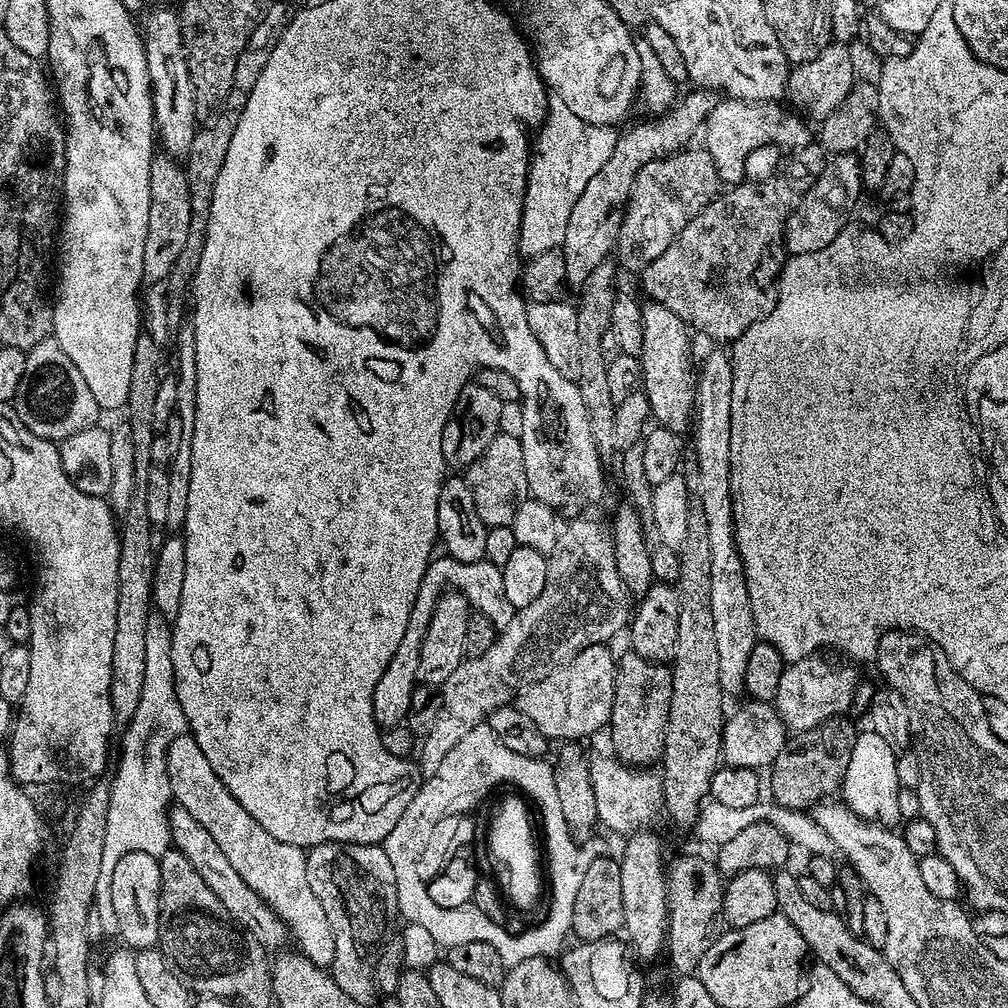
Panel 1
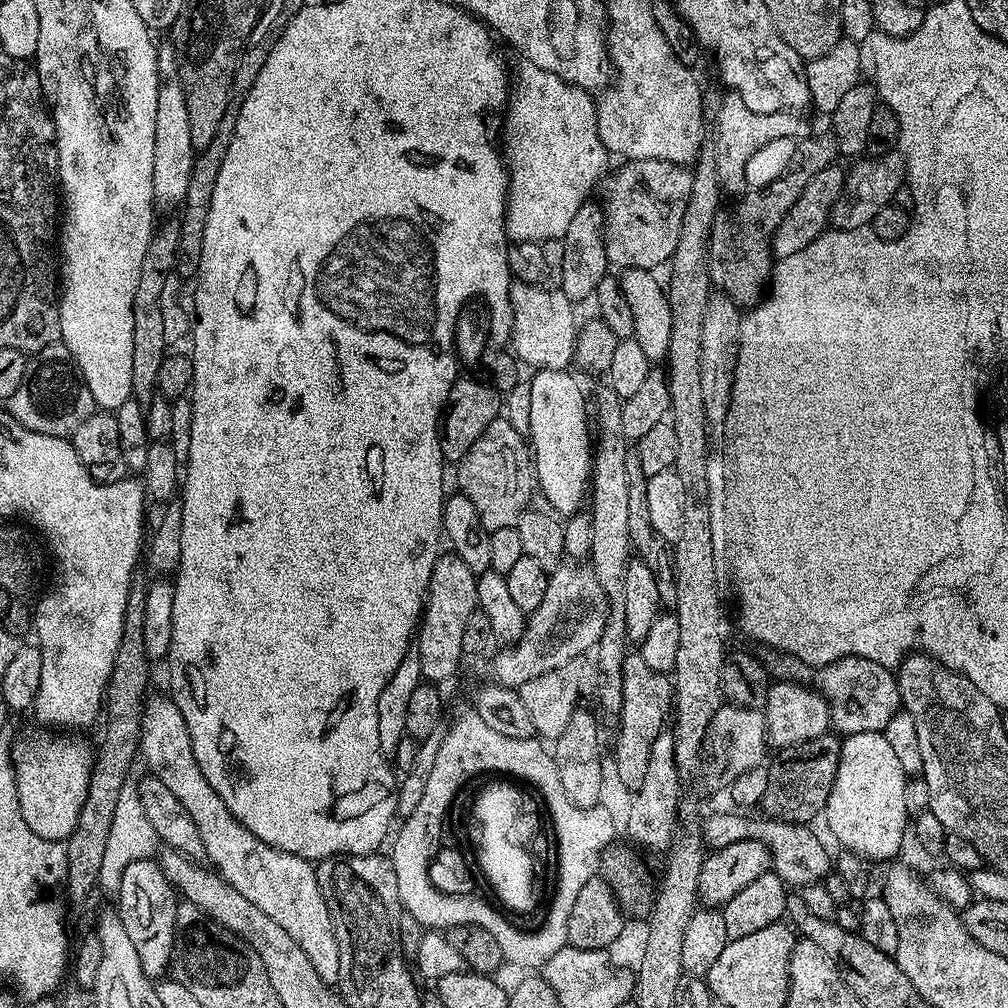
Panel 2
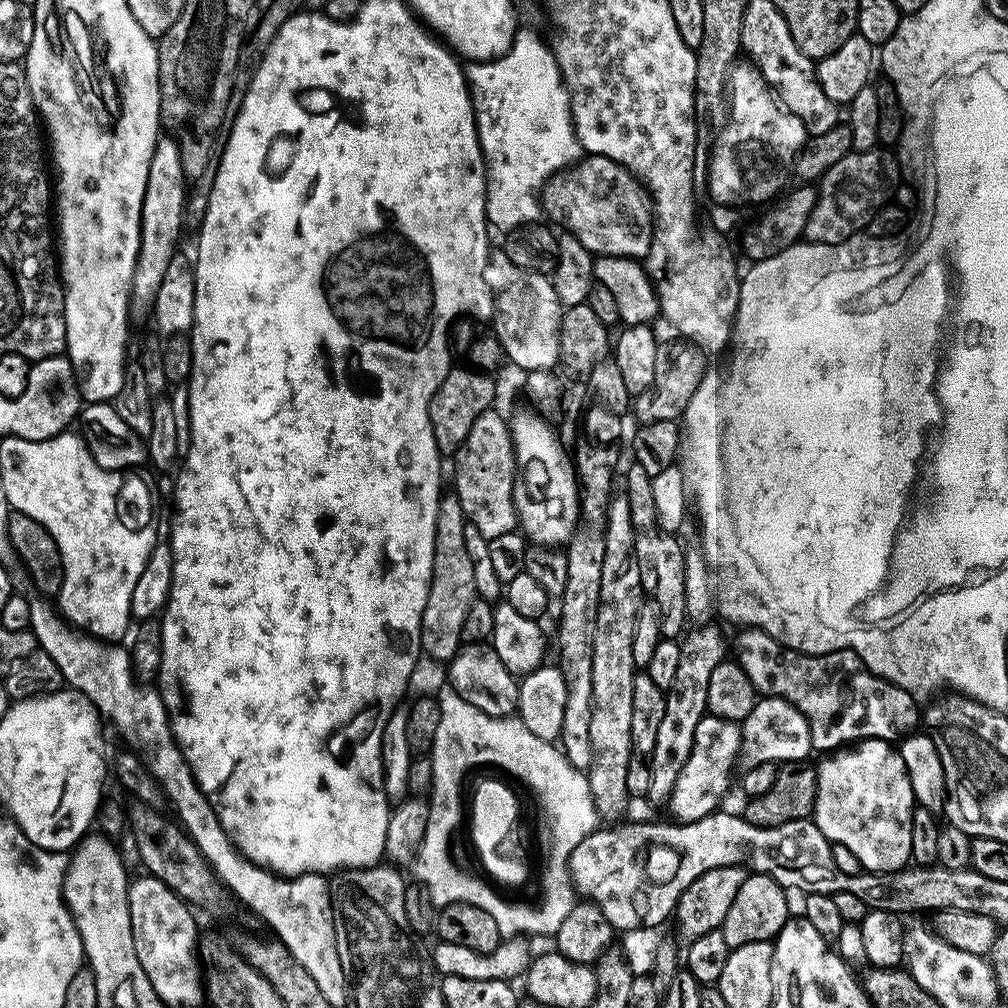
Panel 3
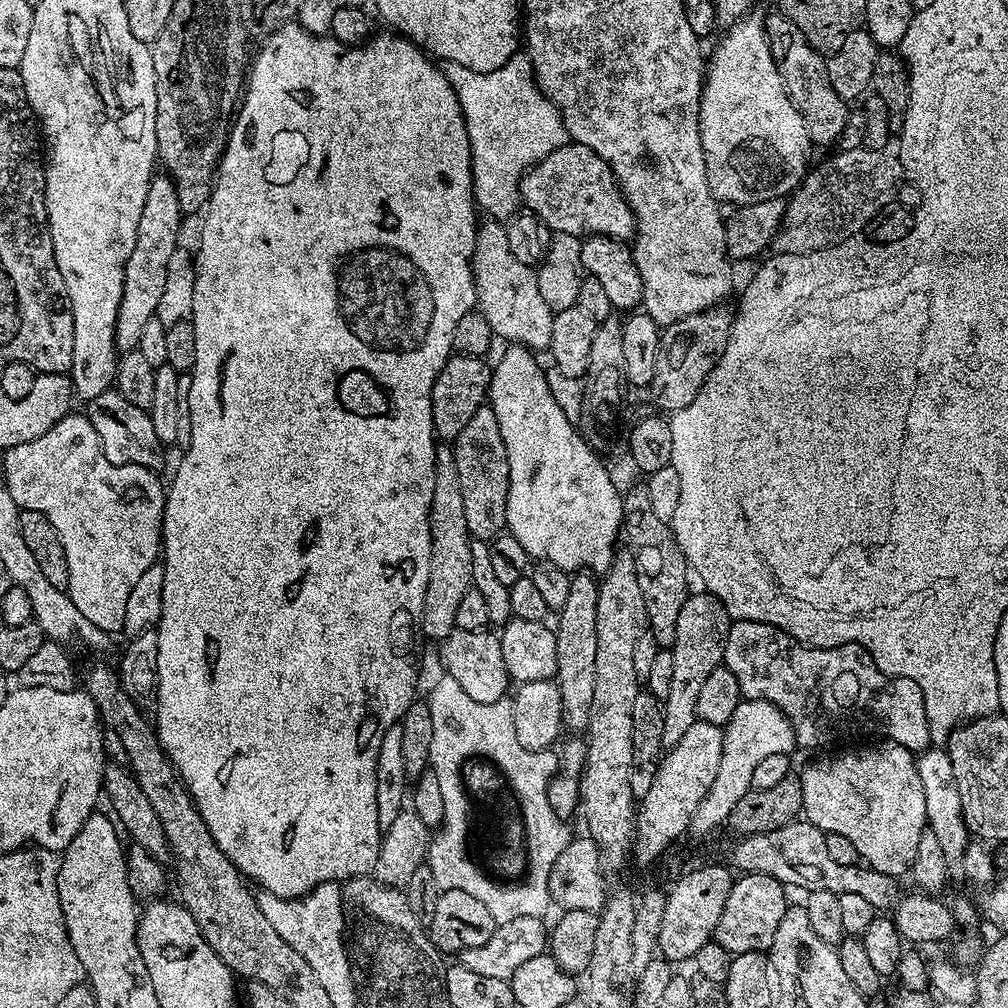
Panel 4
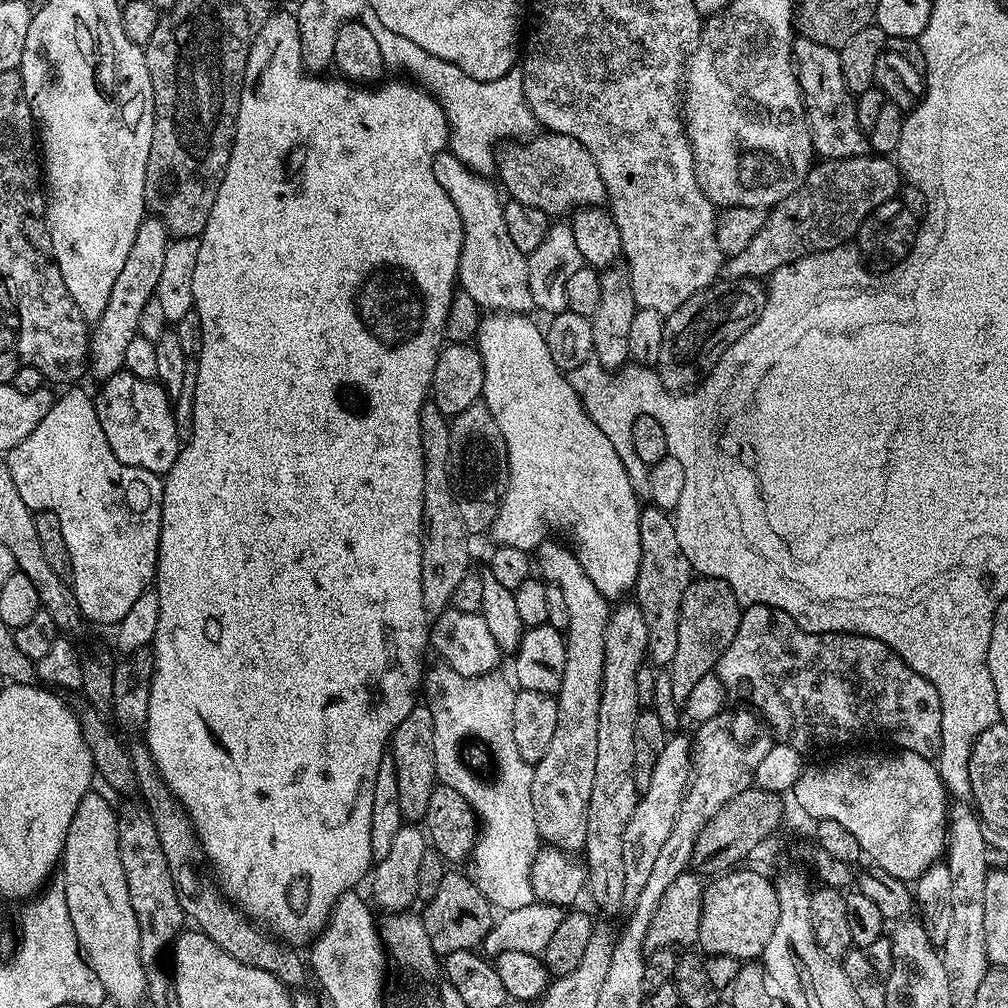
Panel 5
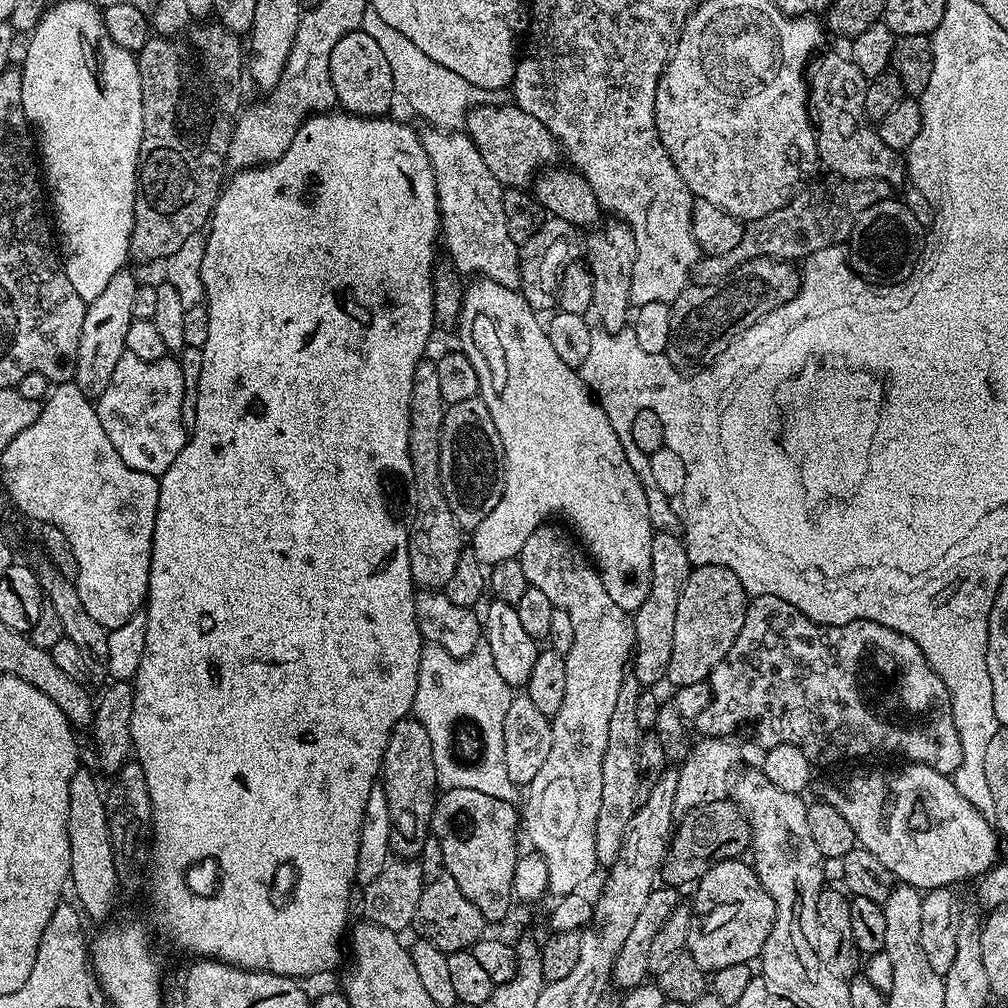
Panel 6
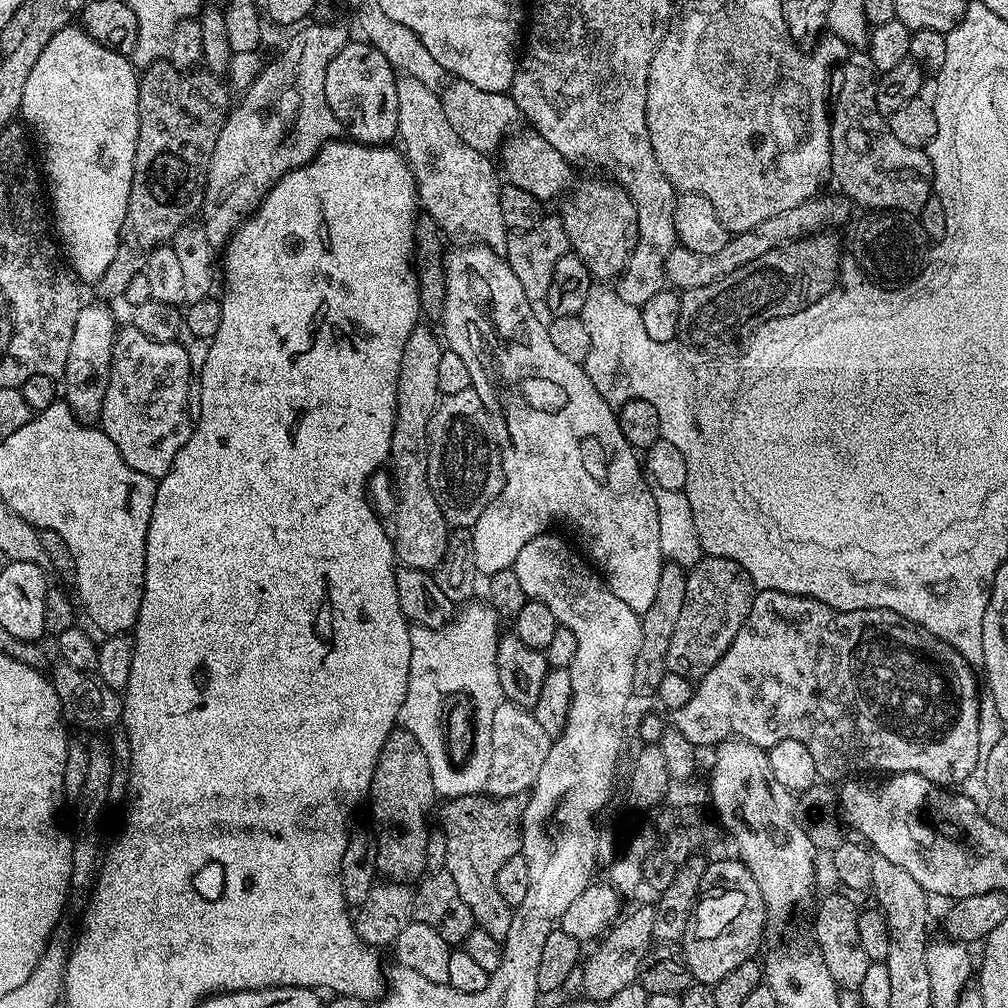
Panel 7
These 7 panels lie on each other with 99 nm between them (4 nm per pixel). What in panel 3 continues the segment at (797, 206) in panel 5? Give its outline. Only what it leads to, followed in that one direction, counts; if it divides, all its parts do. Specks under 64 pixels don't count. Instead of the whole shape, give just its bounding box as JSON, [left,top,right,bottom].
[803,147,902,244]

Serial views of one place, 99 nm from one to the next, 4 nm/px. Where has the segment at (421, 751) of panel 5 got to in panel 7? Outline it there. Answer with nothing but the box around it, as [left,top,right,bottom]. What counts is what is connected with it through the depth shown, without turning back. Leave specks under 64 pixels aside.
[370,726,438,885]

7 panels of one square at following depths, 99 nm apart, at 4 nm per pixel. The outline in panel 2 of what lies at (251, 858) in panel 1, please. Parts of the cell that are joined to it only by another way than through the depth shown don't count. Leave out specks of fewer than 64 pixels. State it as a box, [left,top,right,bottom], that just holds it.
[138,695,339,986]

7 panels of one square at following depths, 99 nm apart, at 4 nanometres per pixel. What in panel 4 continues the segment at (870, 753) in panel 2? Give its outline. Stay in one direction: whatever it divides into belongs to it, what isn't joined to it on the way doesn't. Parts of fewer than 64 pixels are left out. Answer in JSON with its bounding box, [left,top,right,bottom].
[799,742,926,878]

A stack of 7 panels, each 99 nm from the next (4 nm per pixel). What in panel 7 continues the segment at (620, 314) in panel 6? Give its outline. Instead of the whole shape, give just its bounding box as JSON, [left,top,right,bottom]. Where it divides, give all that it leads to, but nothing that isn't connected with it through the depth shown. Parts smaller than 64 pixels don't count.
[558,180,640,282]

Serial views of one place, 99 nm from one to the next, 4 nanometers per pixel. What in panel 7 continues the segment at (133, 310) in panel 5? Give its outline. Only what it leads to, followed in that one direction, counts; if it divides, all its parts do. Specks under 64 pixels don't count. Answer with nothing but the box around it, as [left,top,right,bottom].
[62,303,118,425]

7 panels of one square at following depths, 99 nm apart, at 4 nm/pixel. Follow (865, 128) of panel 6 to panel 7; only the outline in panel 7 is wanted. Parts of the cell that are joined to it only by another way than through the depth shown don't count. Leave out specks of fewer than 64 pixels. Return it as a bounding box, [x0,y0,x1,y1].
[830,62,933,214]

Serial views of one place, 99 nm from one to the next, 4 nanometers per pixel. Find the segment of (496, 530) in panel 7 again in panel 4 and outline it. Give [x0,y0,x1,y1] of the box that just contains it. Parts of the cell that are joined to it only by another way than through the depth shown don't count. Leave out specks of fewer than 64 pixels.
[488,346,624,574]

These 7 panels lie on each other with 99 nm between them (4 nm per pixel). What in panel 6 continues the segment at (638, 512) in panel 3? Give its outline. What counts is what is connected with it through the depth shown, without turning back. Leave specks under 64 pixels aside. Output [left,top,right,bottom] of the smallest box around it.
[630,530,692,690]

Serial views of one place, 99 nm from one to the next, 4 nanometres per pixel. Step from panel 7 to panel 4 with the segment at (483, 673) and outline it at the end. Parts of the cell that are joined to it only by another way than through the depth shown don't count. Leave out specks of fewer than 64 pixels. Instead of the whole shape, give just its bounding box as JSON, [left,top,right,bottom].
[426,675,570,925]

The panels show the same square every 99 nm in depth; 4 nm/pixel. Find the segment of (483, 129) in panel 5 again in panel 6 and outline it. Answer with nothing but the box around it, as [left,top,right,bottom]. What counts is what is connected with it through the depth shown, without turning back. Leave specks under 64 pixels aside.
[362,6,497,130]

